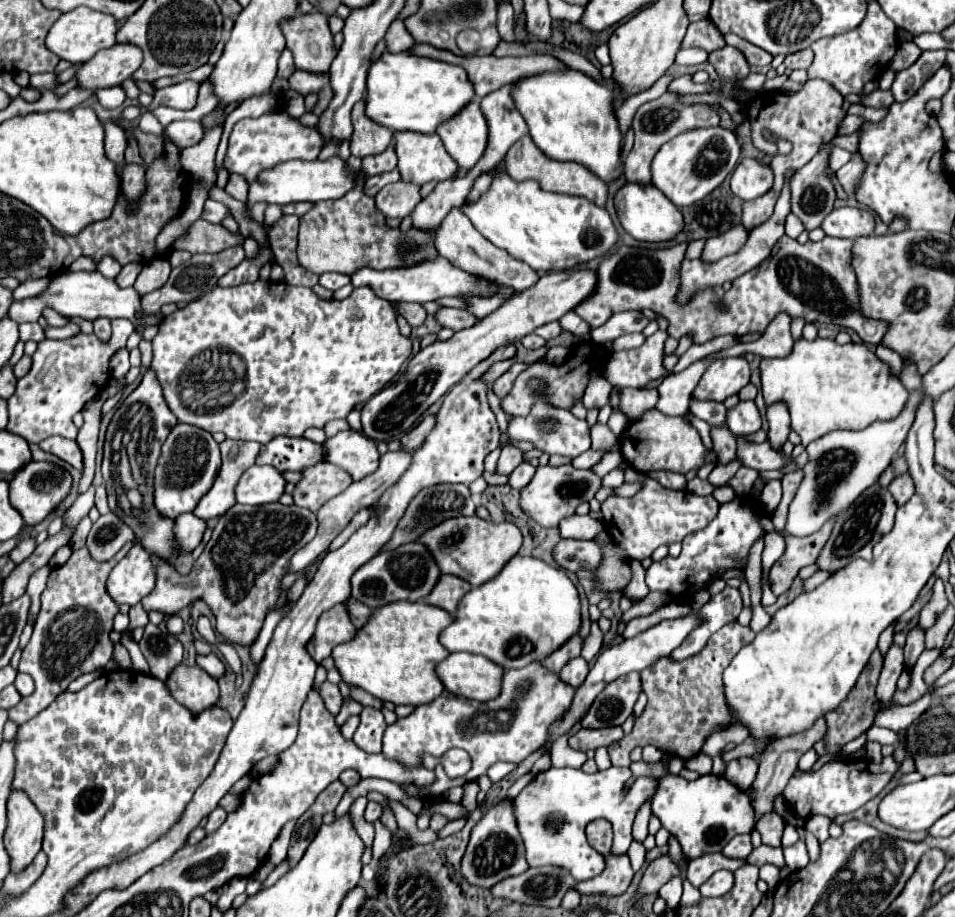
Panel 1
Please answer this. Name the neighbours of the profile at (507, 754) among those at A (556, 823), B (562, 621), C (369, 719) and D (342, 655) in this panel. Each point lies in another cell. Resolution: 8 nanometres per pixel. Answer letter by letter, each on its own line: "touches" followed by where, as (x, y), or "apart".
A: apart
B: touches (524, 666)
C: touches (382, 738)
D: touches (431, 700)

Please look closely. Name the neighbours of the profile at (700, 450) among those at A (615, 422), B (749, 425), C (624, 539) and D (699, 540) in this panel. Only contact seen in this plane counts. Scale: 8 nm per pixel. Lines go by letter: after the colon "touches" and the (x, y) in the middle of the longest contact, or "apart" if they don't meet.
A: touches (625, 428)
B: apart
C: touches (637, 470)
D: apart

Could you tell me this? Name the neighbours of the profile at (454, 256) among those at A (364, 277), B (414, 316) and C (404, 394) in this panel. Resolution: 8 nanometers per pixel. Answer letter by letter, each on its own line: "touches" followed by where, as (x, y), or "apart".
A: touches (456, 265)
B: apart
C: touches (529, 286)

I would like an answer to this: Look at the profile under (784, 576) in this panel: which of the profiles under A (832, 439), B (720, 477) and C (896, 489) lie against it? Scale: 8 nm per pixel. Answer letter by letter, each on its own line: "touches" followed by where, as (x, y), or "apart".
A: touches (809, 534)
B: apart
C: apart

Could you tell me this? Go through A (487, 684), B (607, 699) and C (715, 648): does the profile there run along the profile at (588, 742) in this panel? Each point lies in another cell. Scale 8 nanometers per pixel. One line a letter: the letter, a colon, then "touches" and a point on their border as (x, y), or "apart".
A: apart
B: touches (601, 727)
C: touches (616, 741)

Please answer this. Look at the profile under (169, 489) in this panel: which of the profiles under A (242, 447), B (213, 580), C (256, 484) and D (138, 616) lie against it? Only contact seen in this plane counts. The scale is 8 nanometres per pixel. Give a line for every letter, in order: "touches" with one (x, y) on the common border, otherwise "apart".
A: touches (214, 479)
B: apart
C: apart
D: apart

